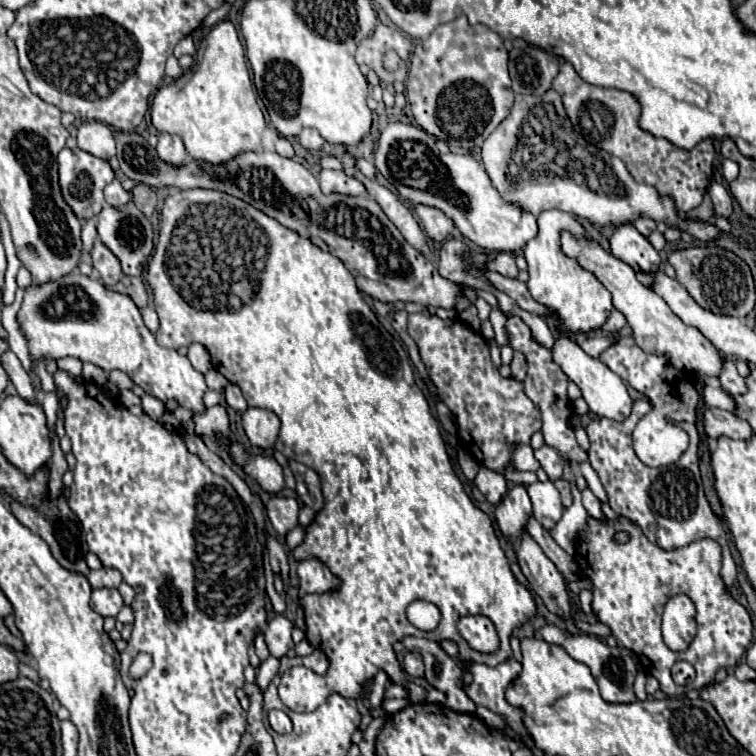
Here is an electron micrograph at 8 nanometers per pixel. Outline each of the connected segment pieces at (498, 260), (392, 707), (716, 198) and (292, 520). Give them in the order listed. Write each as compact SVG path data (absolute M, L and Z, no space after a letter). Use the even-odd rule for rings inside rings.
M499 252L495 256L495 270L501 272L503 276L511 276L511 278L517 278L517 272L519 272L517 266L515 266L513 256L507 254L507 252Z
M383 698L383 710L387 712L387 714L395 714L395 712L399 712L399 710L403 710L405 706L407 706L407 700L397 700L397 698Z
M713 182L713 184L709 186L709 196L711 196L711 200L713 200L715 212L717 212L719 216L729 218L731 212L733 212L733 200L731 200L729 192L727 192L721 184L715 184L715 182Z
M271 496L271 500L267 502L267 518L271 522L271 526L285 536L289 530L293 530L297 526L297 514L299 514L299 504L295 498L287 498L287 496Z

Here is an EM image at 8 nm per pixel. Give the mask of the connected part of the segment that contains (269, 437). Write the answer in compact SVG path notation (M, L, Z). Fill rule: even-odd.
M249 406L243 412L243 428L249 436L251 444L259 448L273 448L277 432L279 432L279 418L275 412L265 408L253 408Z

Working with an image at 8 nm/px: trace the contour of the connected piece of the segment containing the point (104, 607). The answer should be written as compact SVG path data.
M99 588L93 590L91 608L101 616L117 616L117 612L123 608L123 598L115 588Z

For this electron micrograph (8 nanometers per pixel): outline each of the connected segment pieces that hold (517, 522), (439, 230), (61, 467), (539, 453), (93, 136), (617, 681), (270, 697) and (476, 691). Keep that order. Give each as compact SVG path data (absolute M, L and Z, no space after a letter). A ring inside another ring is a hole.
M523 484L513 486L507 496L499 502L495 510L497 524L505 536L517 540L525 530L525 520L531 514L531 500L527 496L527 488Z
M415 204L415 214L417 214L423 230L427 232L427 236L433 242L445 242L455 230L453 220L447 218L439 208L425 206L425 204Z
M53 436L53 458L49 462L49 490L51 490L51 496L57 496L57 492L61 490L63 482L63 474L67 470L67 460L65 460L65 454L59 446L59 438Z
M541 446L541 448L535 450L535 458L541 462L541 468L549 474L551 480L561 478L561 474L563 474L563 462L561 462L561 458L559 458L555 448Z
M83 122L77 132L77 144L81 150L111 160L115 156L115 136L109 126L101 122Z
M545 626L537 634L541 638L545 638L549 644L561 646L575 660L587 664L589 670L593 672L593 678L599 684L603 700L609 700L609 702L615 702L615 704L619 704L619 702L633 702L635 700L633 680L637 676L637 664L635 664L633 652L629 652L627 648L619 648L619 646L611 648L603 640L599 640L595 636L589 636L589 634L569 634L567 630L561 630L557 626Z
M279 674L271 680L271 684L267 686L265 690L265 704L263 704L263 712L267 714L269 710L273 708L279 708L279 710L285 710L285 704L281 704L279 696L277 696L277 684L279 684Z
M507 660L497 668L487 668L483 664L473 664L471 668L473 684L465 690L467 696L481 706L487 706L491 712L505 716L505 722L511 730L525 730L523 726L523 710L511 706L505 700L507 688L515 682L521 672L521 664L515 660Z

